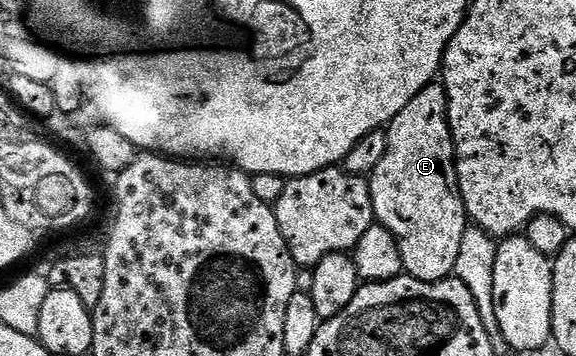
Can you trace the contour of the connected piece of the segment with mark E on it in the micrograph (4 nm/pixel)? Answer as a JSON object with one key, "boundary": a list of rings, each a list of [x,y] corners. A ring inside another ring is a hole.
{"boundary":[[[432,85],[421,89],[421,93],[417,93],[417,97],[413,97],[409,101],[409,105],[405,105],[405,109],[401,109],[401,113],[397,113],[397,117],[391,120],[386,128],[386,133],[389,149],[385,149],[385,157],[381,157],[381,165],[377,165],[377,169],[372,171],[369,176],[375,218],[383,224],[385,229],[389,229],[389,233],[393,233],[393,237],[398,241],[404,272],[426,283],[438,283],[439,280],[448,278],[454,272],[457,265],[457,253],[461,253],[461,237],[465,237],[469,226],[467,206],[463,203],[463,198],[459,192],[459,174],[455,172],[455,142],[447,116],[447,90],[442,85]]]}

